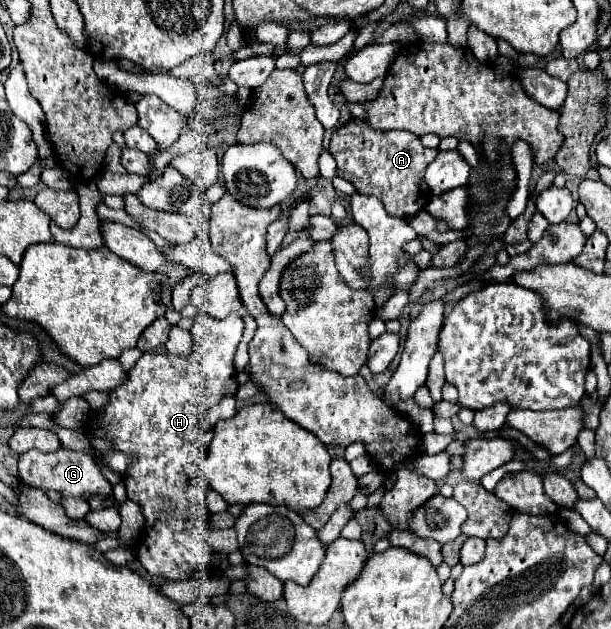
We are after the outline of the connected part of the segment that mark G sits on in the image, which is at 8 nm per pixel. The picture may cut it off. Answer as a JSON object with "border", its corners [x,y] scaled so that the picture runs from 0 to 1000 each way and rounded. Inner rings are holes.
{"border":[[[46,715],[29,728],[29,760],[46,773],[62,773],[65,779],[92,779],[101,785],[101,804],[115,824],[137,824],[147,814],[144,789],[147,785],[183,785],[180,766],[164,754],[154,728],[147,722],[118,722],[115,715],[92,715],[92,719],[65,719]]]}

